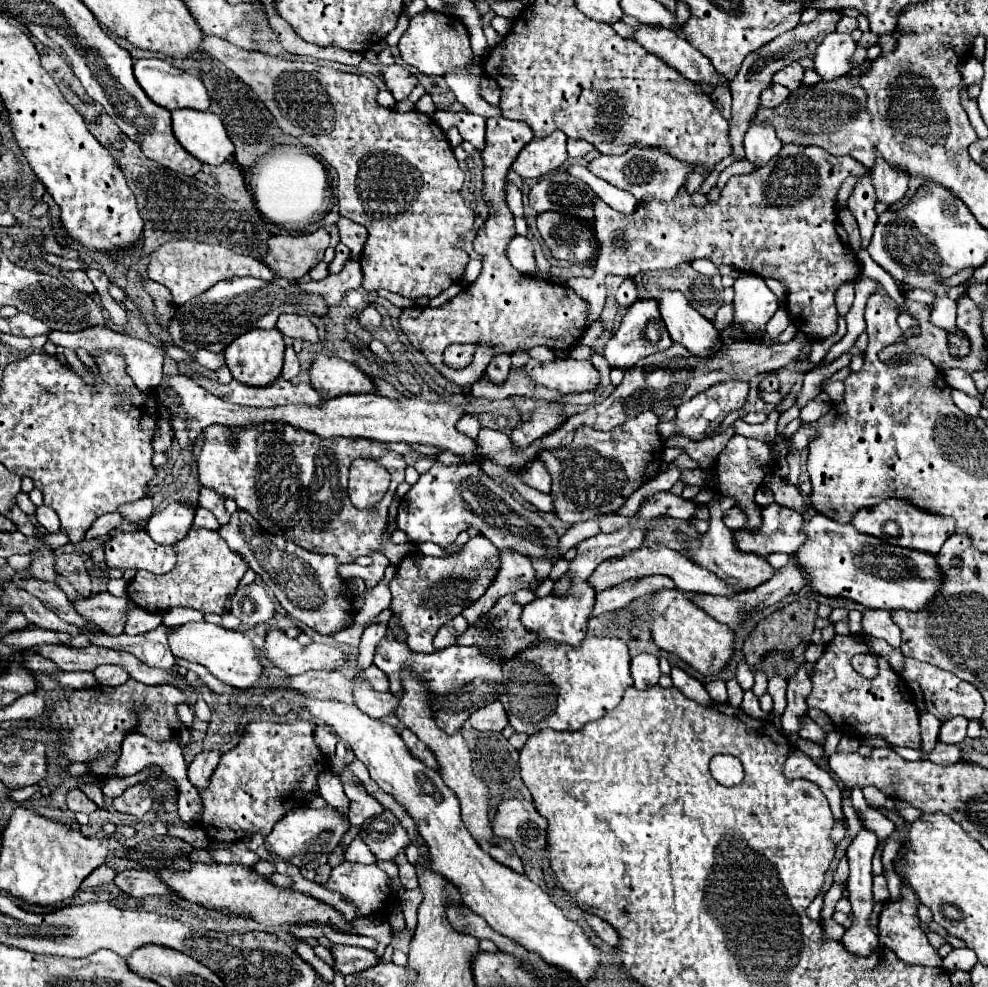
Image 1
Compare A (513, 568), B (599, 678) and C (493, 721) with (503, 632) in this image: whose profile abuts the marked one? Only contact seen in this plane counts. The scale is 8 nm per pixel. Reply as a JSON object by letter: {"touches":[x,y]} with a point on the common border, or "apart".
{"A":{"touches":[490,608]},"B":{"touches":[524,649]},"C":"apart"}

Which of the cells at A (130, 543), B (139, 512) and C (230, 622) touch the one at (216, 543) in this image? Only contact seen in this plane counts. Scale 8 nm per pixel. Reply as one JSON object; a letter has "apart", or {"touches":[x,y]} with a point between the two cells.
{"A":{"touches":[163,573]},"B":"apart","C":{"touches":[215,613]}}

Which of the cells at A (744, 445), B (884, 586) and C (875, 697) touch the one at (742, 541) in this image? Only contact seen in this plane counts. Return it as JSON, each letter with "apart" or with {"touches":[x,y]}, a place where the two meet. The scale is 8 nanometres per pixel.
{"A":{"touches":[758,526]},"B":{"touches":[805,537]},"C":"apart"}

